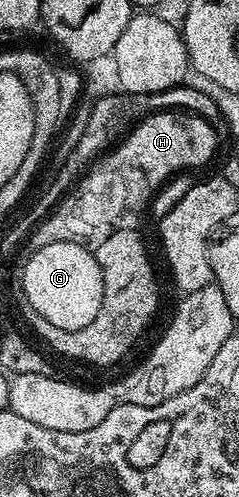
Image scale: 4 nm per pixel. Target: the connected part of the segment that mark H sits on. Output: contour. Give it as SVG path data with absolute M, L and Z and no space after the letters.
M179 108L147 115L95 162L70 192L64 193L55 209L31 231L29 242L38 248L48 246L52 240L102 240L118 230L136 229L143 209L150 204L162 182L169 181L178 170L195 170L214 156L215 134L216 127L210 126L200 114Z

